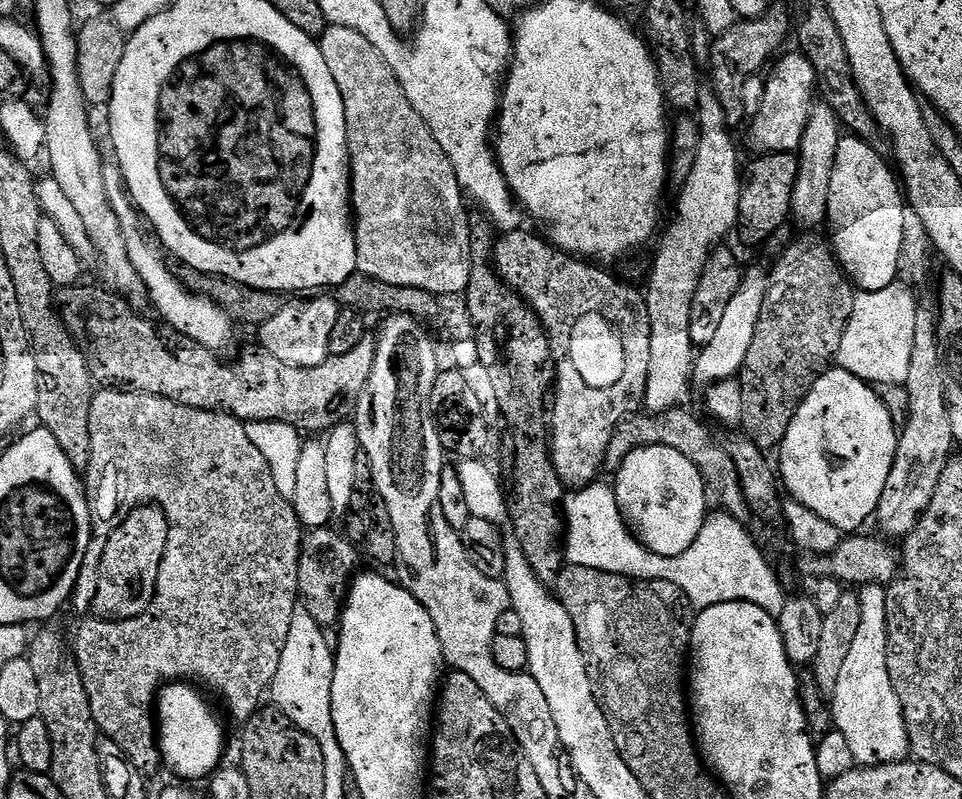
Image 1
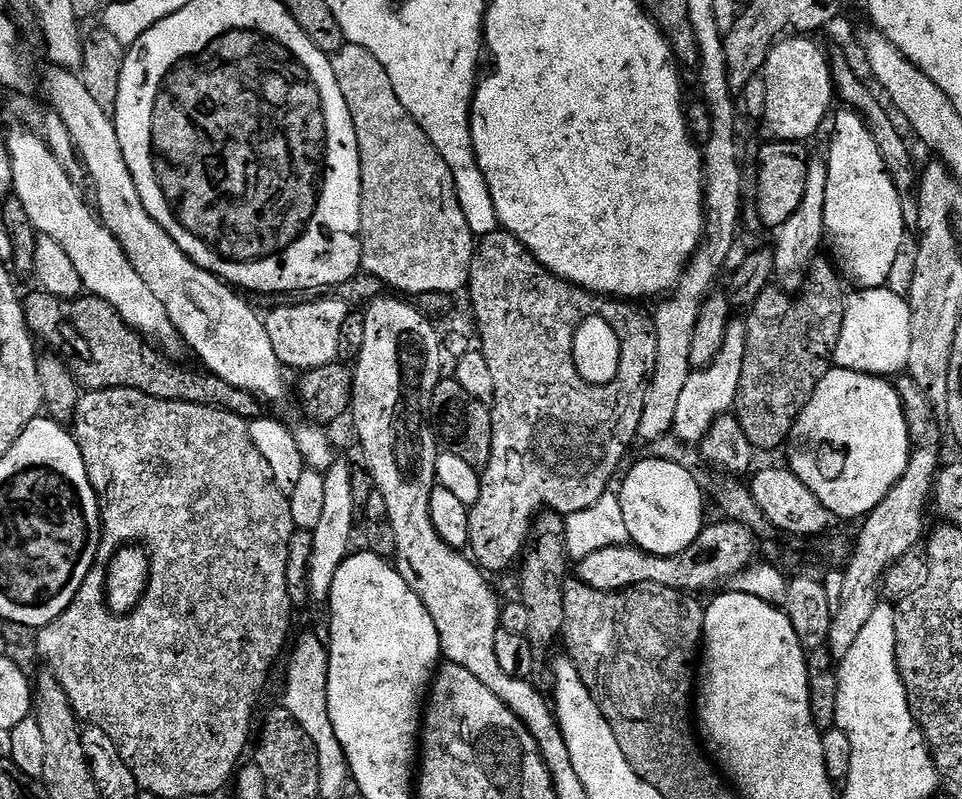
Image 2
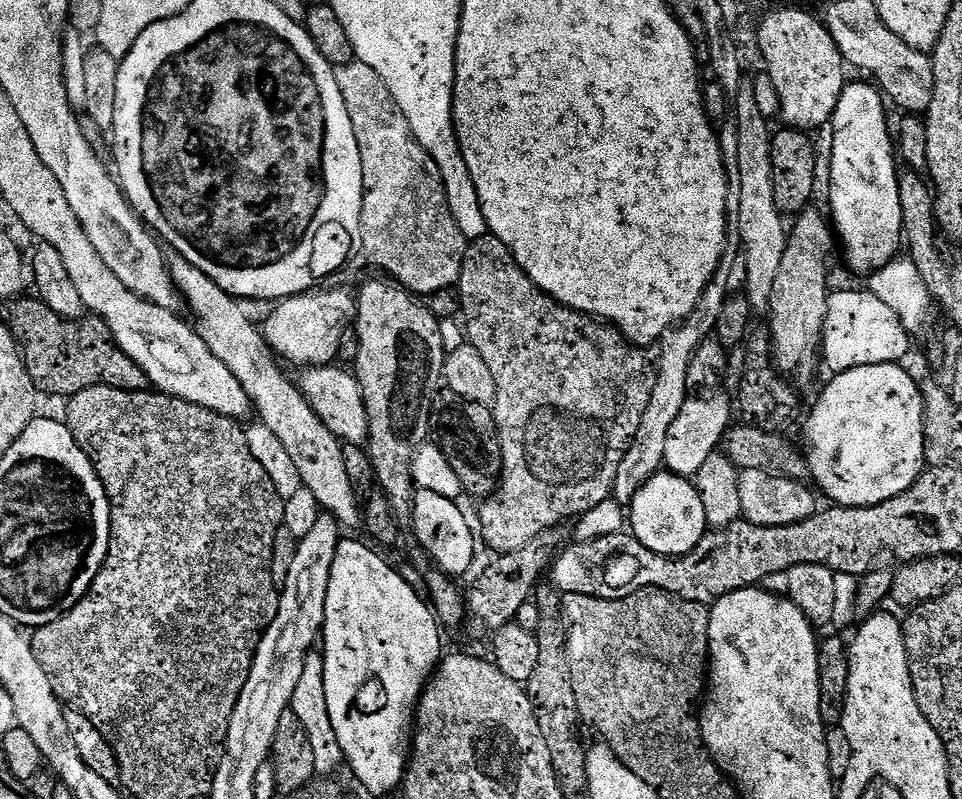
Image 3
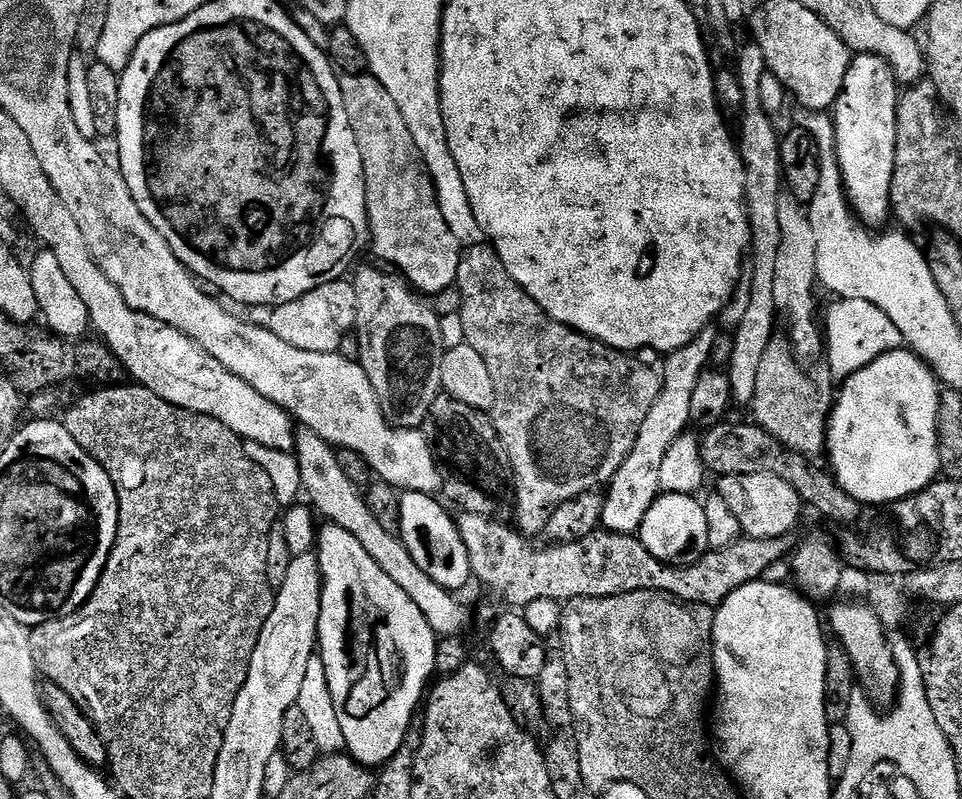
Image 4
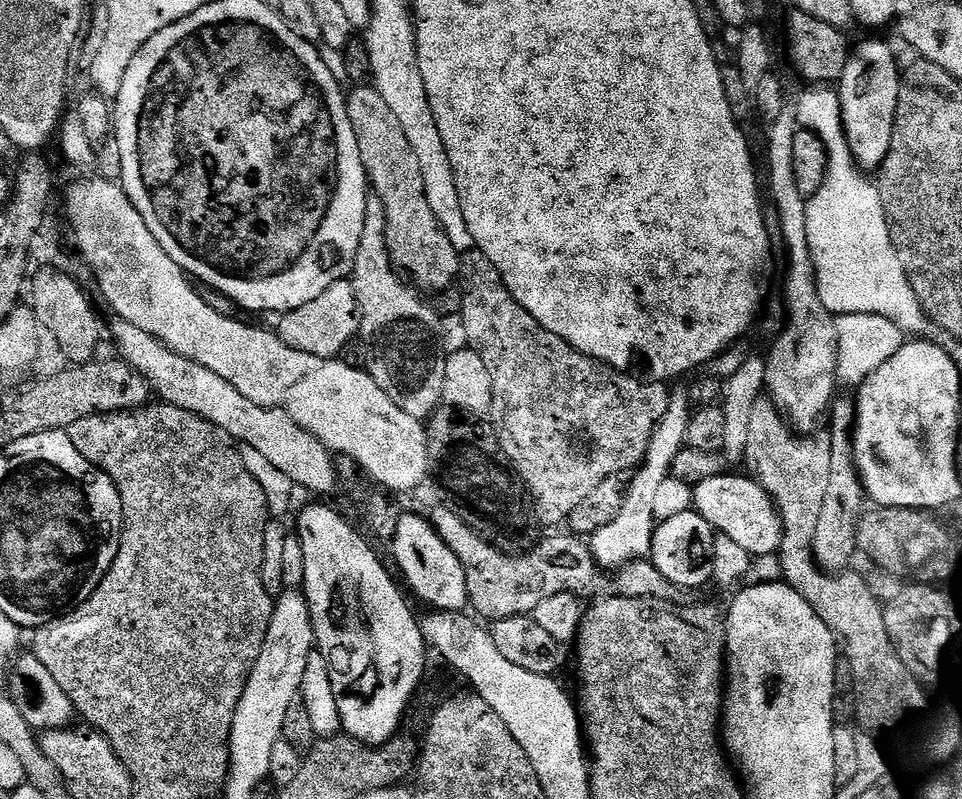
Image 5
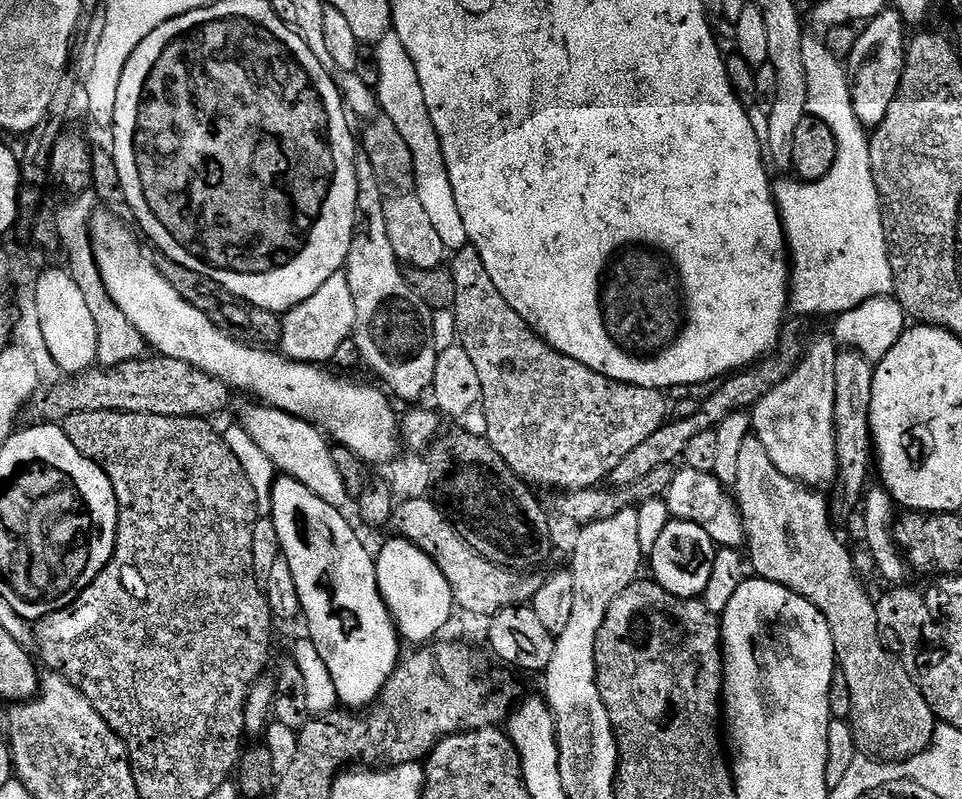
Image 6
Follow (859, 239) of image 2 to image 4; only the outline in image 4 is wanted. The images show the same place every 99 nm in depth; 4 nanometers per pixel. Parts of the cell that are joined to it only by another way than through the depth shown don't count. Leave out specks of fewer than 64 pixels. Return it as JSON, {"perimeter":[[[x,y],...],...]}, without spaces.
{"perimeter":[[[853,55],[852,65],[848,68],[846,82],[834,105],[834,123],[836,125],[836,153],[840,163],[840,172],[844,175],[844,190],[852,211],[863,225],[872,230],[879,224],[890,220],[892,203],[890,202],[890,182],[894,174],[894,150],[896,149],[896,101],[898,85],[890,66],[877,56]]]}

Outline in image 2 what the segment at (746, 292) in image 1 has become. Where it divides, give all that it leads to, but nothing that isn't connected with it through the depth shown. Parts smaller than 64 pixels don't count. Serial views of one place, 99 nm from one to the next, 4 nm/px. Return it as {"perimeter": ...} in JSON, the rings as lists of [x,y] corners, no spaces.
{"perimeter":[[[733,319],[726,330],[726,342],[722,342],[722,350],[718,350],[718,358],[714,358],[708,368],[697,368],[690,378],[686,378],[672,423],[672,432],[677,440],[699,445],[719,416],[727,416],[733,411],[738,386],[742,382],[742,362],[746,362],[747,333],[747,323],[743,319]]]}

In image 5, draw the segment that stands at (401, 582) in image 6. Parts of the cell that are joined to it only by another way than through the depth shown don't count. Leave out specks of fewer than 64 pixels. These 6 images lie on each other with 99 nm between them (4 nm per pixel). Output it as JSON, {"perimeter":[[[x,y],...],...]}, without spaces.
{"perimeter":[[[401,515],[396,532],[390,541],[392,556],[404,575],[403,583],[412,587],[412,592],[420,600],[425,600],[432,610],[445,610],[447,612],[461,611],[468,604],[468,587],[464,567],[450,546],[442,542],[427,519],[420,516]]]}

